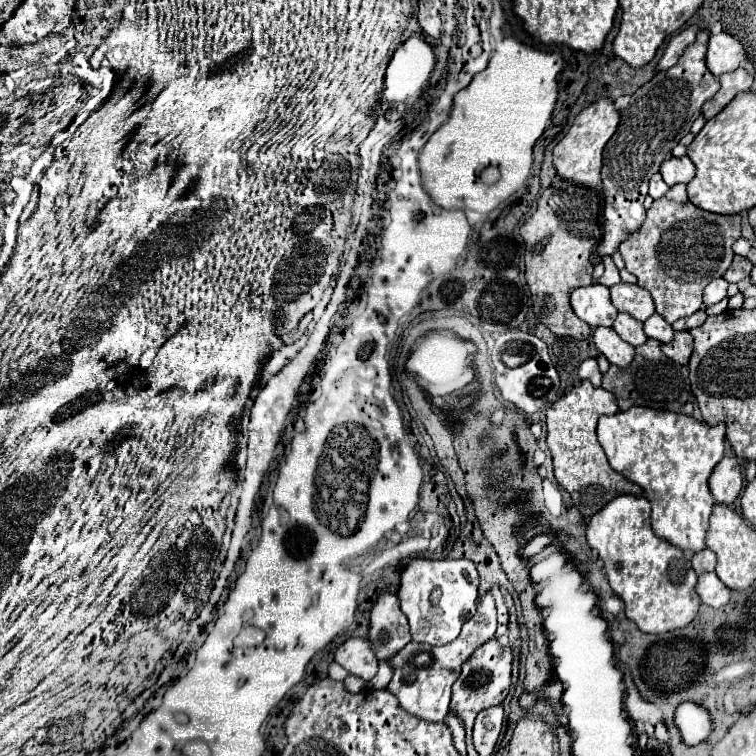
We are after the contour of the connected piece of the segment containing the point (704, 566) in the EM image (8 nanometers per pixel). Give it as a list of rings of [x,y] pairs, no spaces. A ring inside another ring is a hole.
[[[707,547],[703,551],[699,551],[699,553],[695,553],[693,559],[691,559],[695,573],[701,575],[705,571],[713,571],[715,569],[715,559],[717,559],[715,553],[711,549],[707,549]]]

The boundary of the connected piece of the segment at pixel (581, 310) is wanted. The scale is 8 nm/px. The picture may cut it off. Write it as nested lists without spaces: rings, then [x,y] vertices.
[[[601,283],[575,289],[571,293],[571,307],[577,317],[581,317],[591,327],[611,327],[617,317],[617,309],[611,303],[609,289]]]

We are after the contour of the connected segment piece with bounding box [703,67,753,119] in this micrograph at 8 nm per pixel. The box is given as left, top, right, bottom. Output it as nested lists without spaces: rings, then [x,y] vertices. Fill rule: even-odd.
[[[735,69],[719,77],[721,89],[703,105],[703,115],[705,119],[713,119],[721,109],[725,109],[739,93],[745,93],[753,85],[753,77],[745,69]]]

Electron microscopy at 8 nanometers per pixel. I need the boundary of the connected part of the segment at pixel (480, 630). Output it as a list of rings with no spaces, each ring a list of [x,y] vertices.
[[[487,593],[477,603],[477,613],[465,621],[459,637],[443,647],[431,647],[421,643],[409,643],[405,645],[393,659],[395,675],[387,689],[399,699],[399,705],[413,713],[415,717],[423,717],[425,721],[437,721],[445,723],[449,715],[449,699],[451,699],[451,685],[461,675],[461,665],[475,653],[477,647],[481,647],[485,641],[493,639],[497,631],[497,611],[493,595]]]

